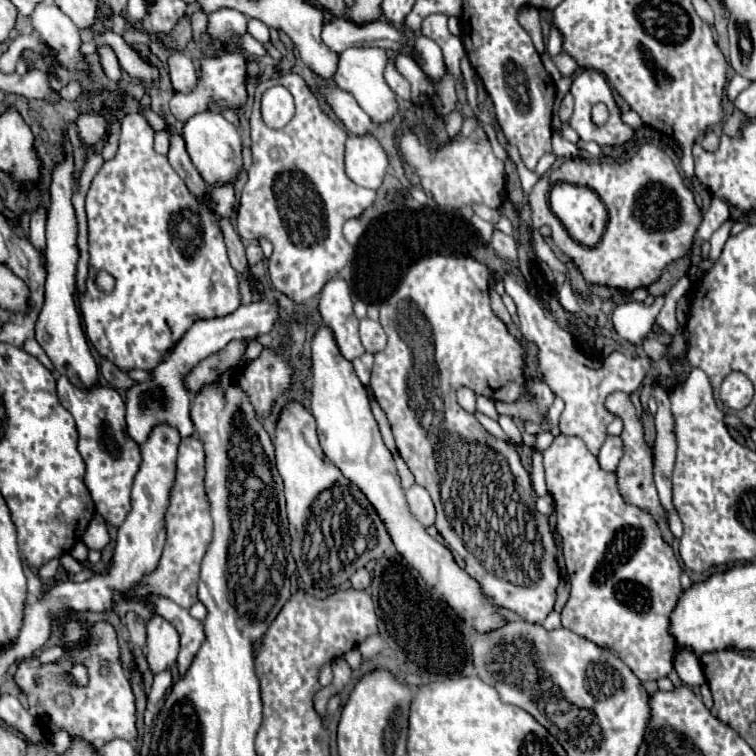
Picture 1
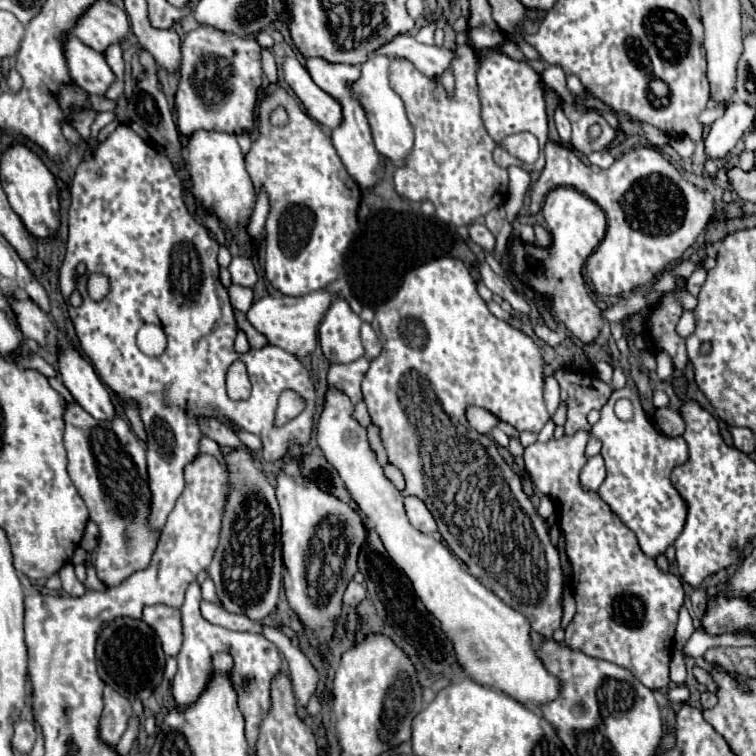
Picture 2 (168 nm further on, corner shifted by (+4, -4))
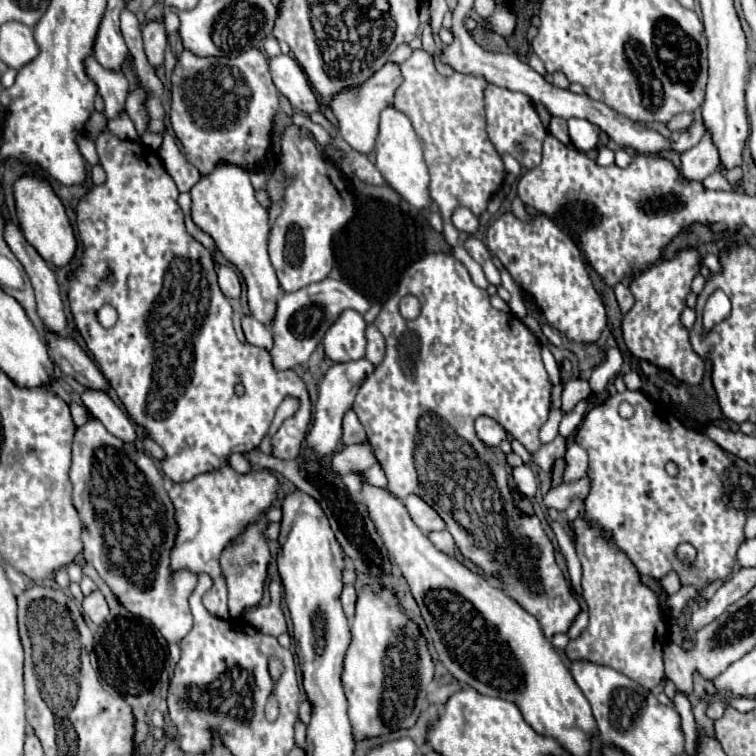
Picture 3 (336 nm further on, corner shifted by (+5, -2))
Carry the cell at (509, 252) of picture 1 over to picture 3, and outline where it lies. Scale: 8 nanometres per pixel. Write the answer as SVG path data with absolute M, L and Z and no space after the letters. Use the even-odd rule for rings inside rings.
M458 206L452 214L452 224L456 226L456 230L460 232L468 232L474 234L478 230L478 218L464 206Z

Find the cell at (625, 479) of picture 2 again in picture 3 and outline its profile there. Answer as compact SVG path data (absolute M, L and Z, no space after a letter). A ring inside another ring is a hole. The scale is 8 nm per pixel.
M618 392L610 396L606 402L594 406L576 432L576 444L580 444L588 456L588 478L590 478L590 494L586 496L586 520L588 524L602 530L604 536L612 538L612 542L630 558L640 576L652 576L654 580L662 580L668 572L676 572L682 586L694 586L696 590L704 590L714 580L724 580L732 574L734 558L738 546L744 538L746 510L738 510L730 504L730 492L740 490L740 468L734 464L728 452L724 452L714 440L706 434L686 428L674 414L662 410L662 406L654 404L642 392ZM618 398L630 400L634 406L634 416L624 420L618 416ZM666 462L674 462L678 466L678 474L670 476L666 472ZM688 542L696 548L696 560L686 564L678 558L678 544Z

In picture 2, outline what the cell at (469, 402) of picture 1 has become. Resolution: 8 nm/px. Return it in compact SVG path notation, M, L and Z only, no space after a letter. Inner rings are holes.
M469 406L465 414L467 414L469 426L475 428L477 432L481 432L481 434L489 434L491 428L499 424L497 416L493 416L491 412L487 412L485 408L479 408L479 406Z

